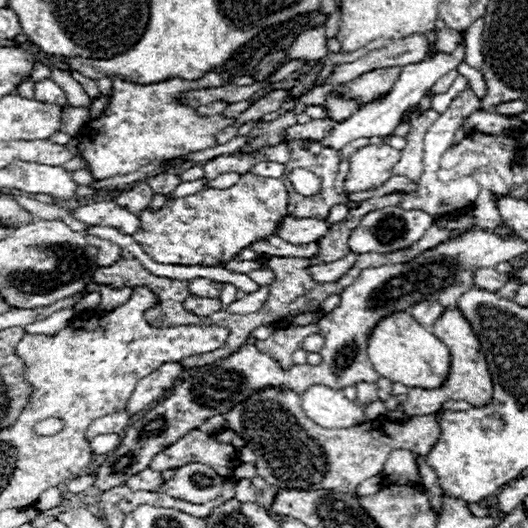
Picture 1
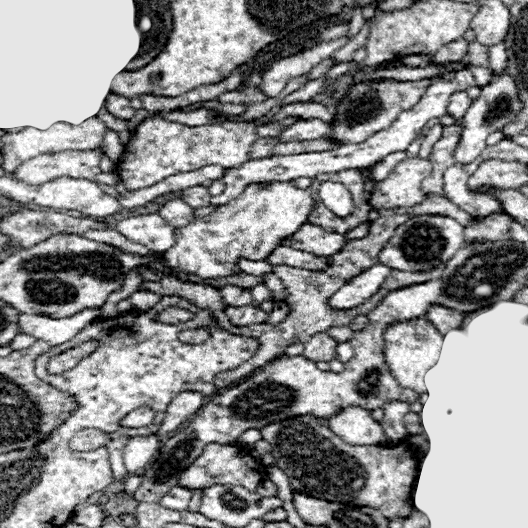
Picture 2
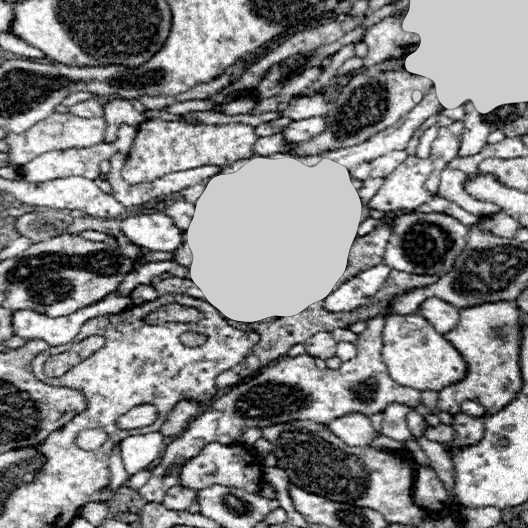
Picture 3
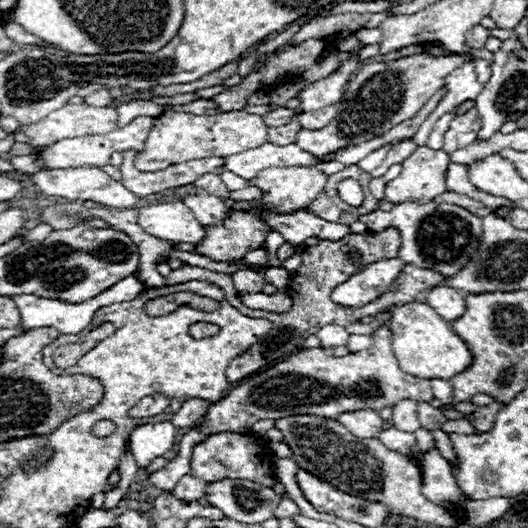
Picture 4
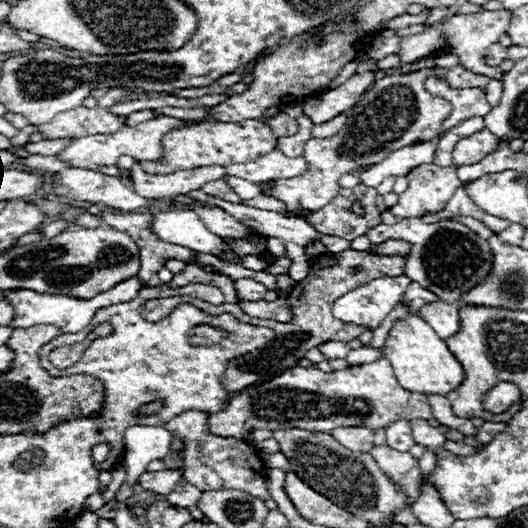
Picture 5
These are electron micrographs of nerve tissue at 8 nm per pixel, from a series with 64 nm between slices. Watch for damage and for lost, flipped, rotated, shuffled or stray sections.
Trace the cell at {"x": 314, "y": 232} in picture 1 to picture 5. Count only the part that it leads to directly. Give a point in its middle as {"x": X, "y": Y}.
{"x": 295, "y": 233}

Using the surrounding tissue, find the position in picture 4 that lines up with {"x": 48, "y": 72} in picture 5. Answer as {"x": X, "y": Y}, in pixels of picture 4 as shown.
{"x": 36, "y": 73}

